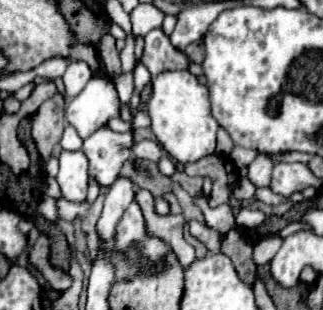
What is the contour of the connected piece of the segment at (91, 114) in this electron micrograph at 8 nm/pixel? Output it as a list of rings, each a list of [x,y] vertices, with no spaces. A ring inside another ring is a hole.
[[[91,78],[87,86],[69,102],[65,114],[69,124],[77,128],[81,138],[91,136],[95,130],[103,128],[111,116],[119,116],[119,98],[117,98],[117,90],[113,82],[109,78]]]

